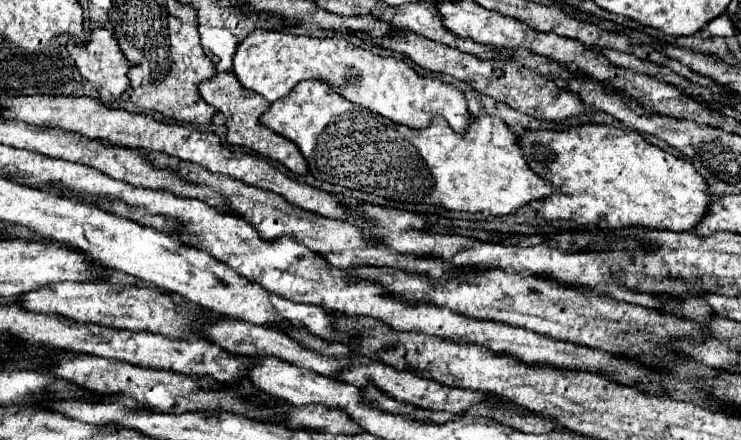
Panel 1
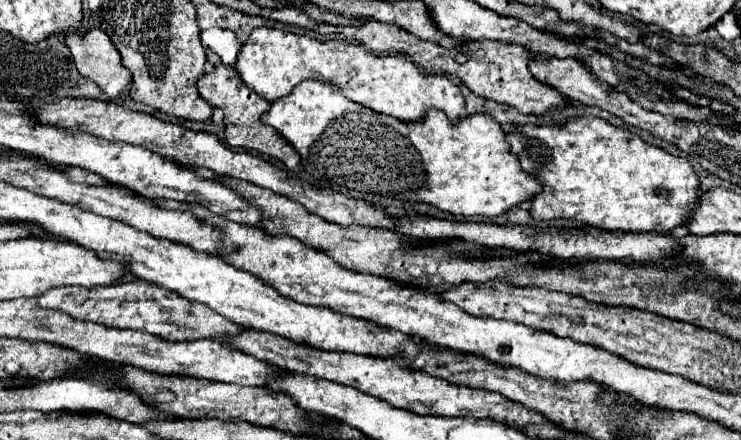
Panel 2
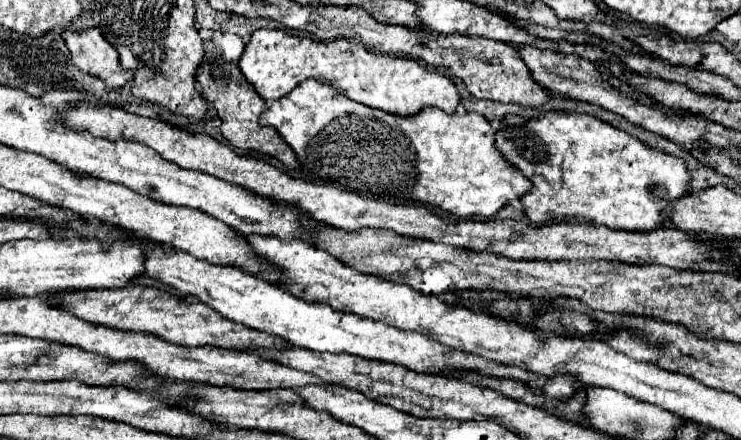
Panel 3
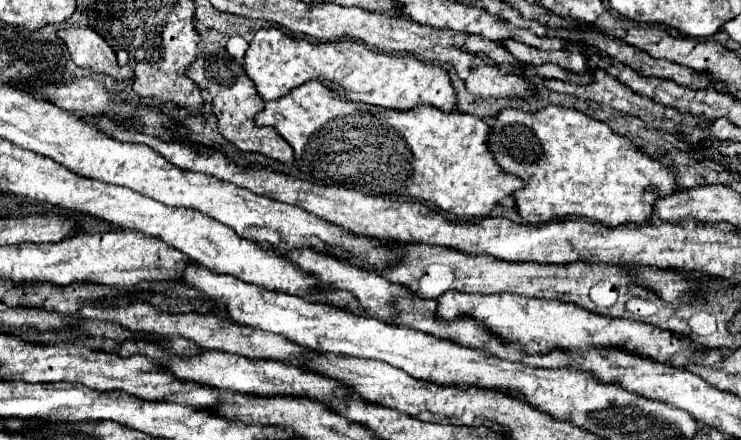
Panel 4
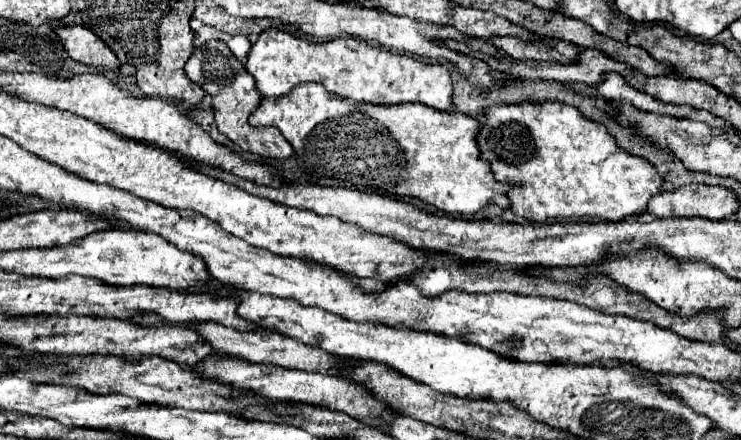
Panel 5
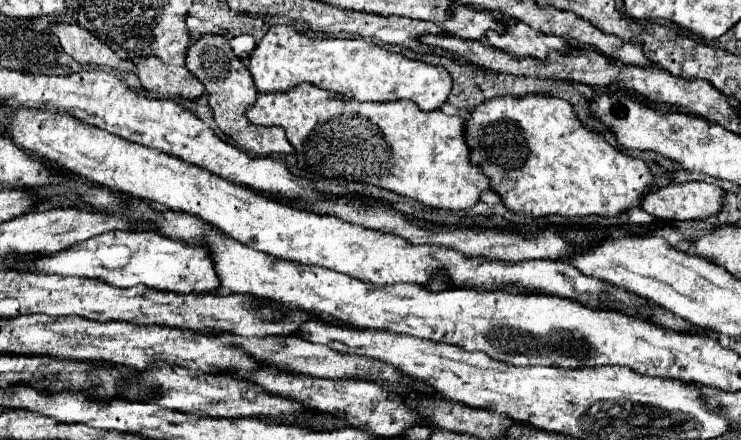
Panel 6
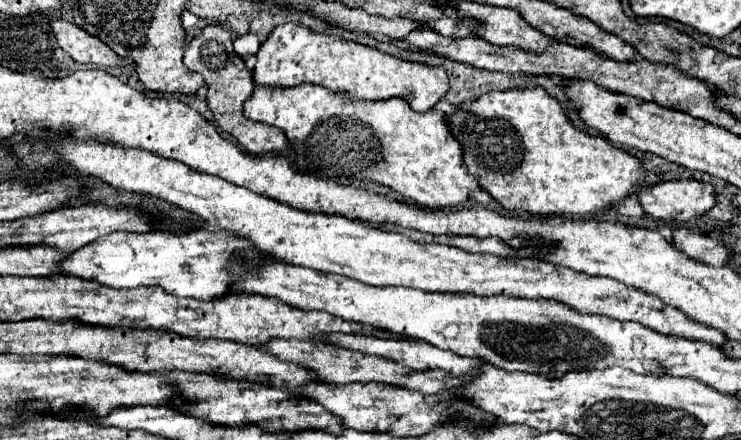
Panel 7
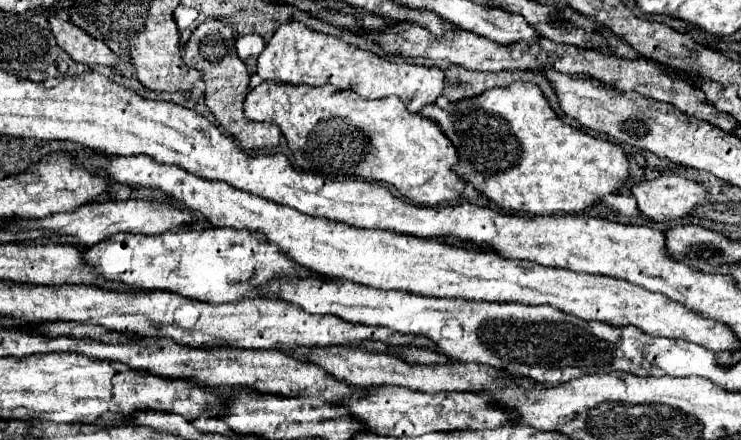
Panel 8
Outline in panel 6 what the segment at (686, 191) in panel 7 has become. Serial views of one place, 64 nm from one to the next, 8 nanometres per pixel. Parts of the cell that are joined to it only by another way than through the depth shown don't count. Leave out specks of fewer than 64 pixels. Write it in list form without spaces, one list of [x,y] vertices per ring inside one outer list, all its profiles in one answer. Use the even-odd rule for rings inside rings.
[[[684,182],[650,190],[642,200],[642,210],[654,218],[680,222],[716,216],[722,210],[724,192],[716,184]]]

